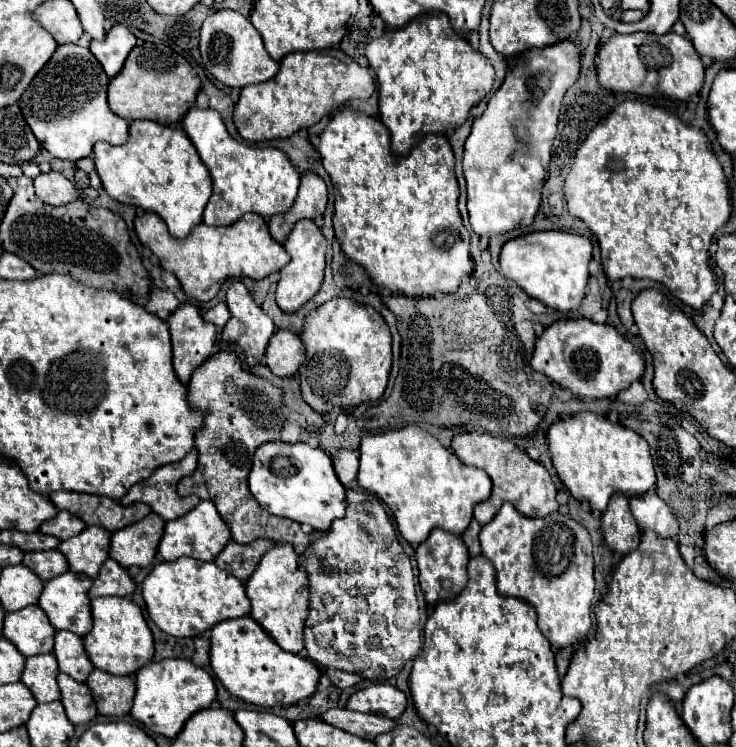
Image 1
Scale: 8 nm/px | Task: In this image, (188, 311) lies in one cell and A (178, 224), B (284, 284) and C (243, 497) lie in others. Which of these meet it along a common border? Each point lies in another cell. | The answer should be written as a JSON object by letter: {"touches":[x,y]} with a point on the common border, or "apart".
{"A":"apart","B":"apart","C":{"touches":[199,366]}}

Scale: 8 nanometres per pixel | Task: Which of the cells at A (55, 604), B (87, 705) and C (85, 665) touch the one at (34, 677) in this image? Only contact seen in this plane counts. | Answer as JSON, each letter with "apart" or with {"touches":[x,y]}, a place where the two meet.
{"A":"apart","B":{"touches":[58,685]},"C":{"touches":[56,660]}}

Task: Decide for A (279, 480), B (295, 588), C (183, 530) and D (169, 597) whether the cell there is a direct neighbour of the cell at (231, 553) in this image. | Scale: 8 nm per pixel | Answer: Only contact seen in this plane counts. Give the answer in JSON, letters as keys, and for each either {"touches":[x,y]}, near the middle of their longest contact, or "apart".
{"A":"apart","B":{"touches":[258,563]},"C":{"touches":[221,550]},"D":{"touches":[229,573]}}

